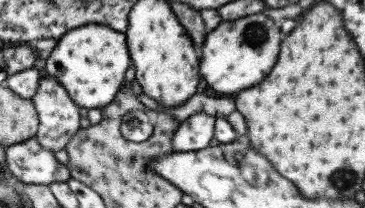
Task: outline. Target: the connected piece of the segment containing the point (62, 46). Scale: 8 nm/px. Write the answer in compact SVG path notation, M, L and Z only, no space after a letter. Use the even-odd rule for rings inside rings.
M84 24L58 38L49 57L39 67L43 76L59 82L77 106L100 109L109 104L120 87L125 85L123 74L129 65L124 32L102 24Z

